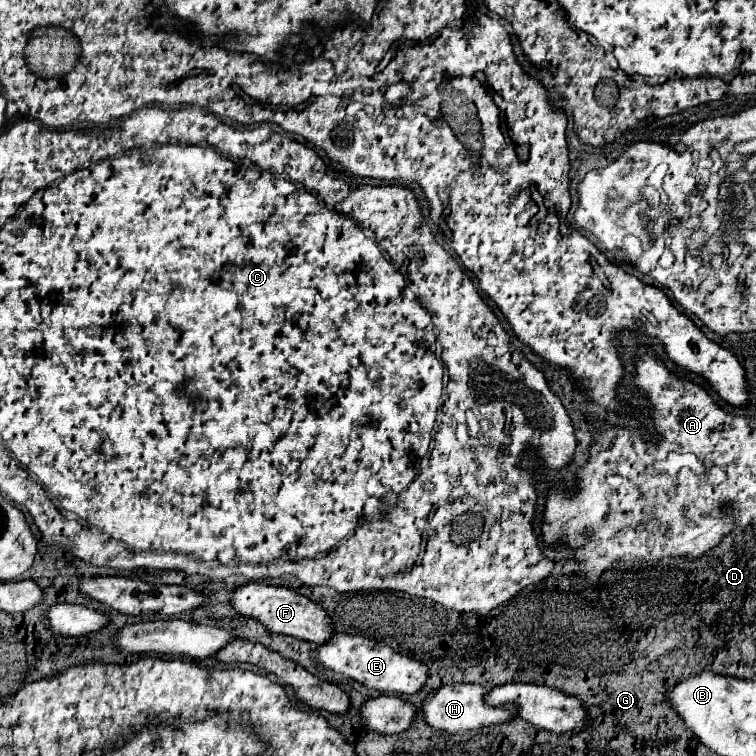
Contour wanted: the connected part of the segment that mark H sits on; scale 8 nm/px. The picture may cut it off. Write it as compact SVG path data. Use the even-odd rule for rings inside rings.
M454 684L454 686L440 686L438 690L428 692L422 704L422 714L426 724L432 726L434 730L460 734L468 730L478 730L482 726L508 722L514 716L514 706L502 708L484 706L484 688L480 684Z

